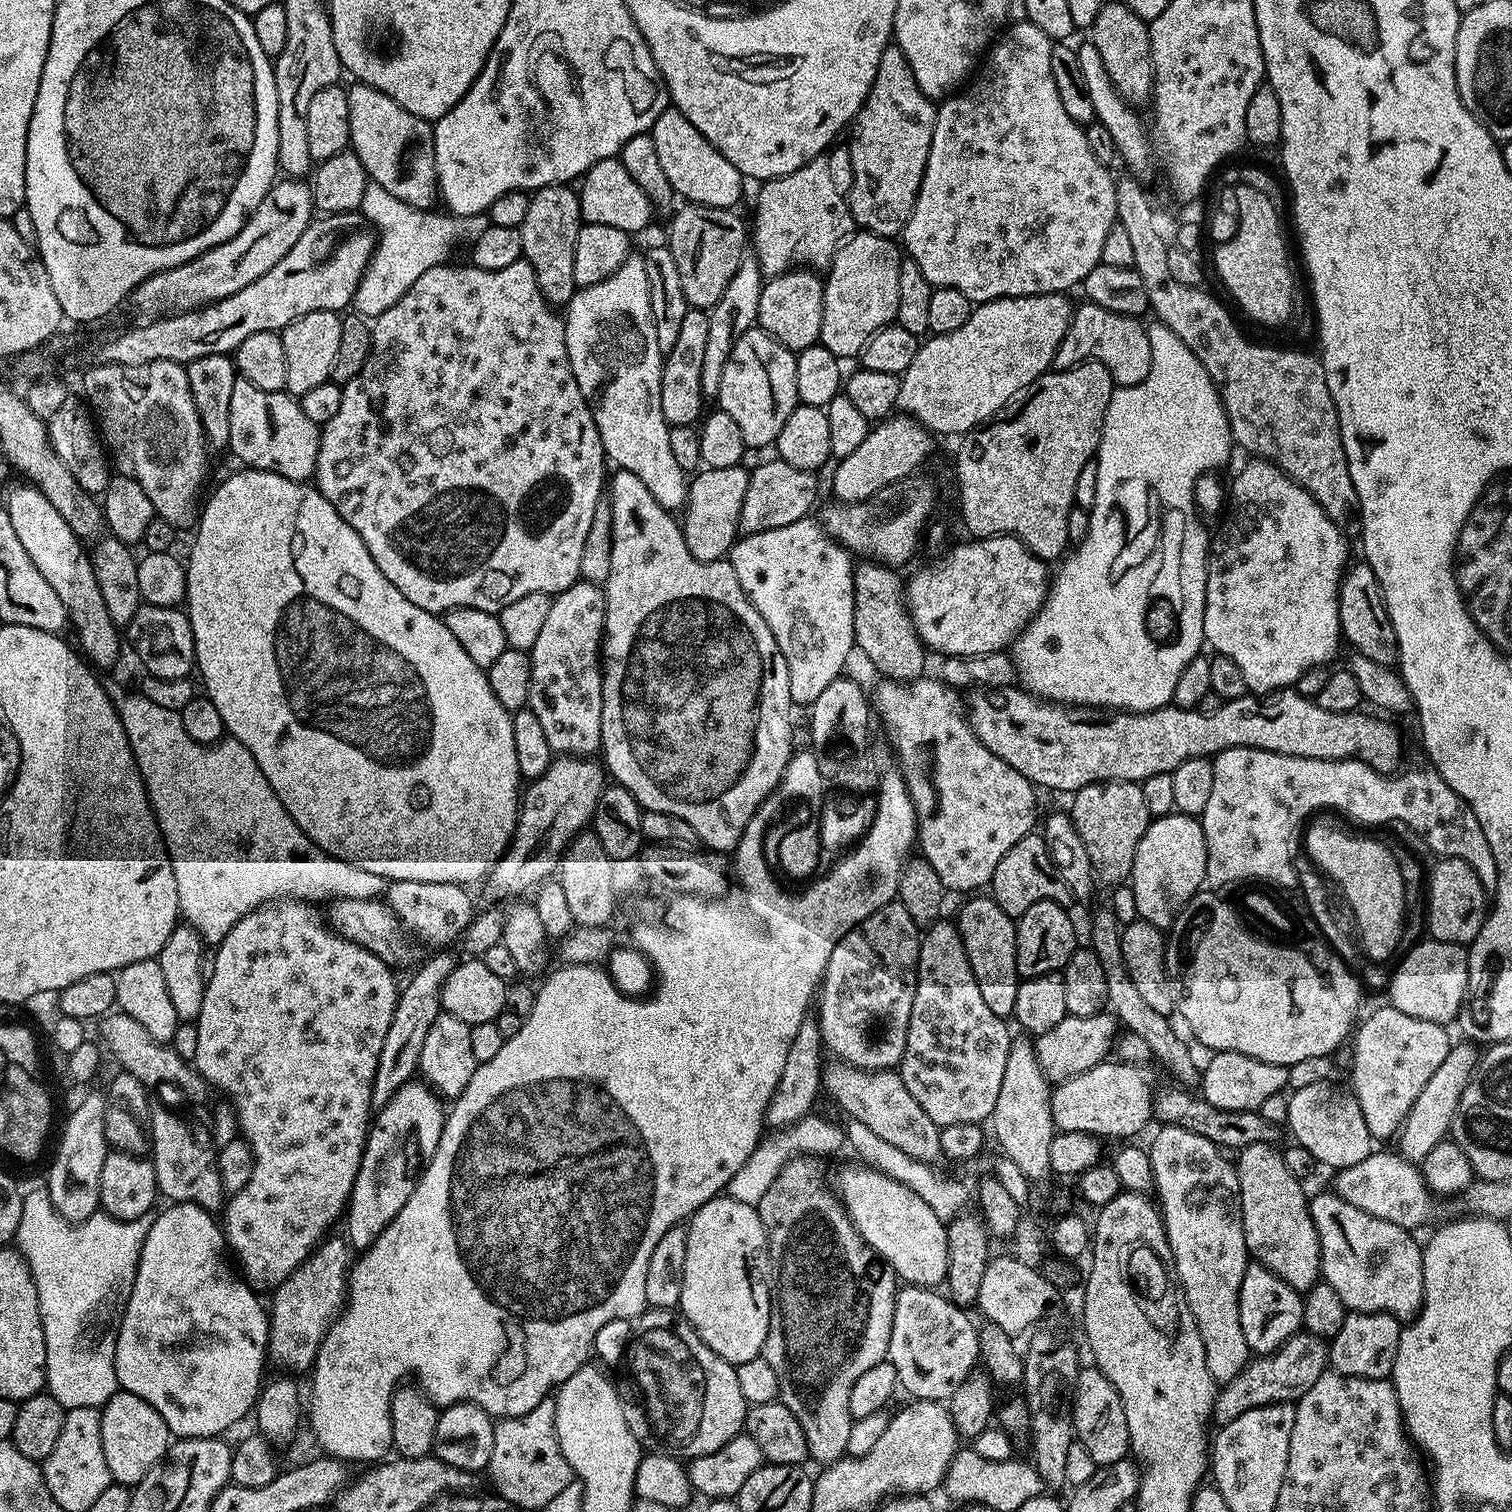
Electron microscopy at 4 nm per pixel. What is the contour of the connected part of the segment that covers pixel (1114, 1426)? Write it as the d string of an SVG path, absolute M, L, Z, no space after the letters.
M1095 1366L1081 1367L1072 1395L1072 1430L1075 1439L1094 1458L1097 1466L1118 1462L1129 1455L1130 1430L1126 1426L1126 1410L1122 1410L1122 1398L1118 1390Z

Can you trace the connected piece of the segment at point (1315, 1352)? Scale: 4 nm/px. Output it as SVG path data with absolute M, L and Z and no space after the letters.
M1299 1331L1291 1336L1283 1346L1268 1356L1256 1356L1230 1382L1226 1382L1216 1393L1212 1407L1211 1423L1223 1426L1234 1422L1238 1414L1254 1410L1267 1404L1290 1404L1300 1399L1329 1367L1328 1344L1306 1331Z

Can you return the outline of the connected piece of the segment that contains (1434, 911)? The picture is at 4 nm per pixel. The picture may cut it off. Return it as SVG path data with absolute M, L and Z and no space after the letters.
M1440 858L1426 876L1426 932L1447 944L1471 945L1486 919L1486 893L1478 874L1455 858Z

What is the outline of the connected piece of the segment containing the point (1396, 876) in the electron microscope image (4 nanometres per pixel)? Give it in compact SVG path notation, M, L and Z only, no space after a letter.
M1311 824L1307 825L1308 833L1307 828L1303 833L1307 859L1335 885L1350 906L1363 955L1372 962L1385 962L1400 948L1400 935L1404 933L1406 919L1402 870L1395 851L1368 836L1351 836L1328 824Z

